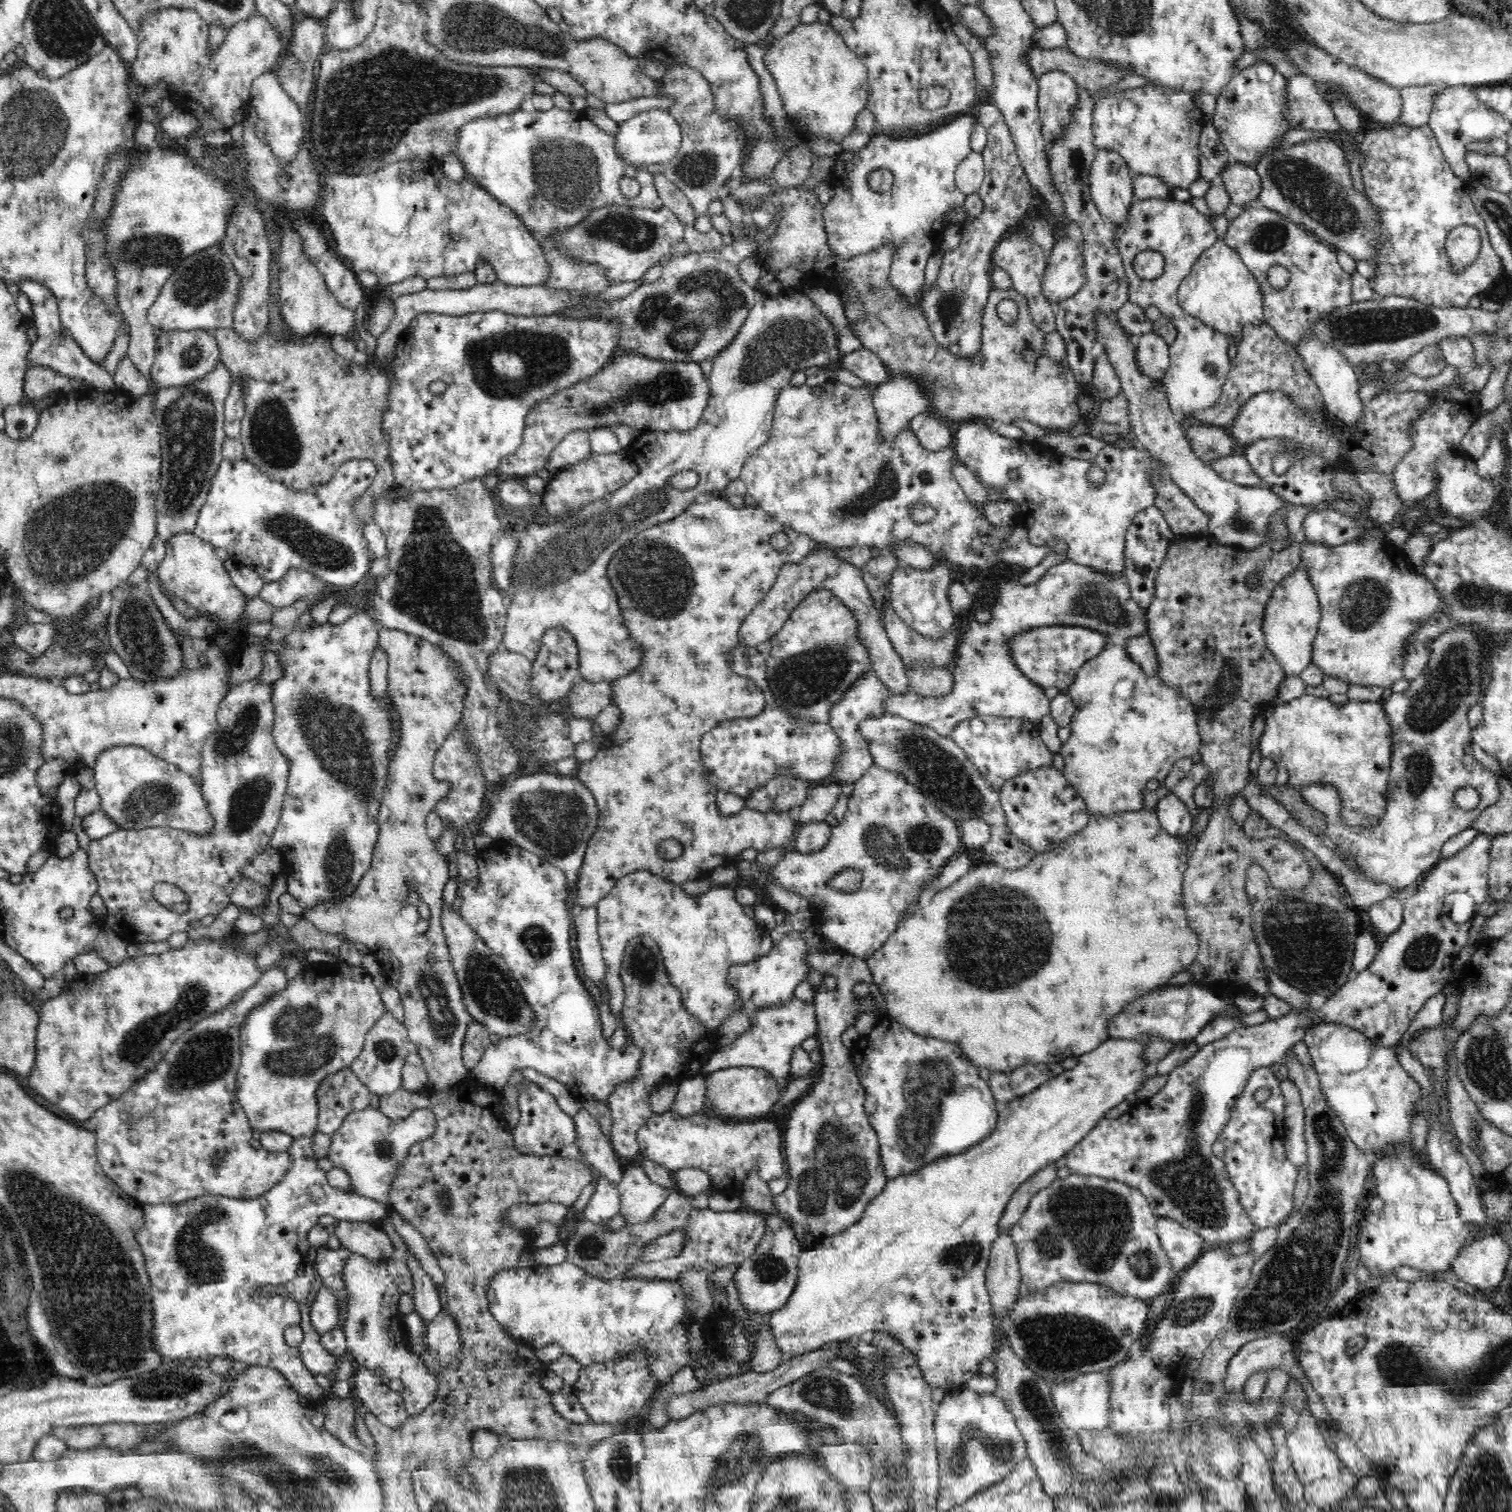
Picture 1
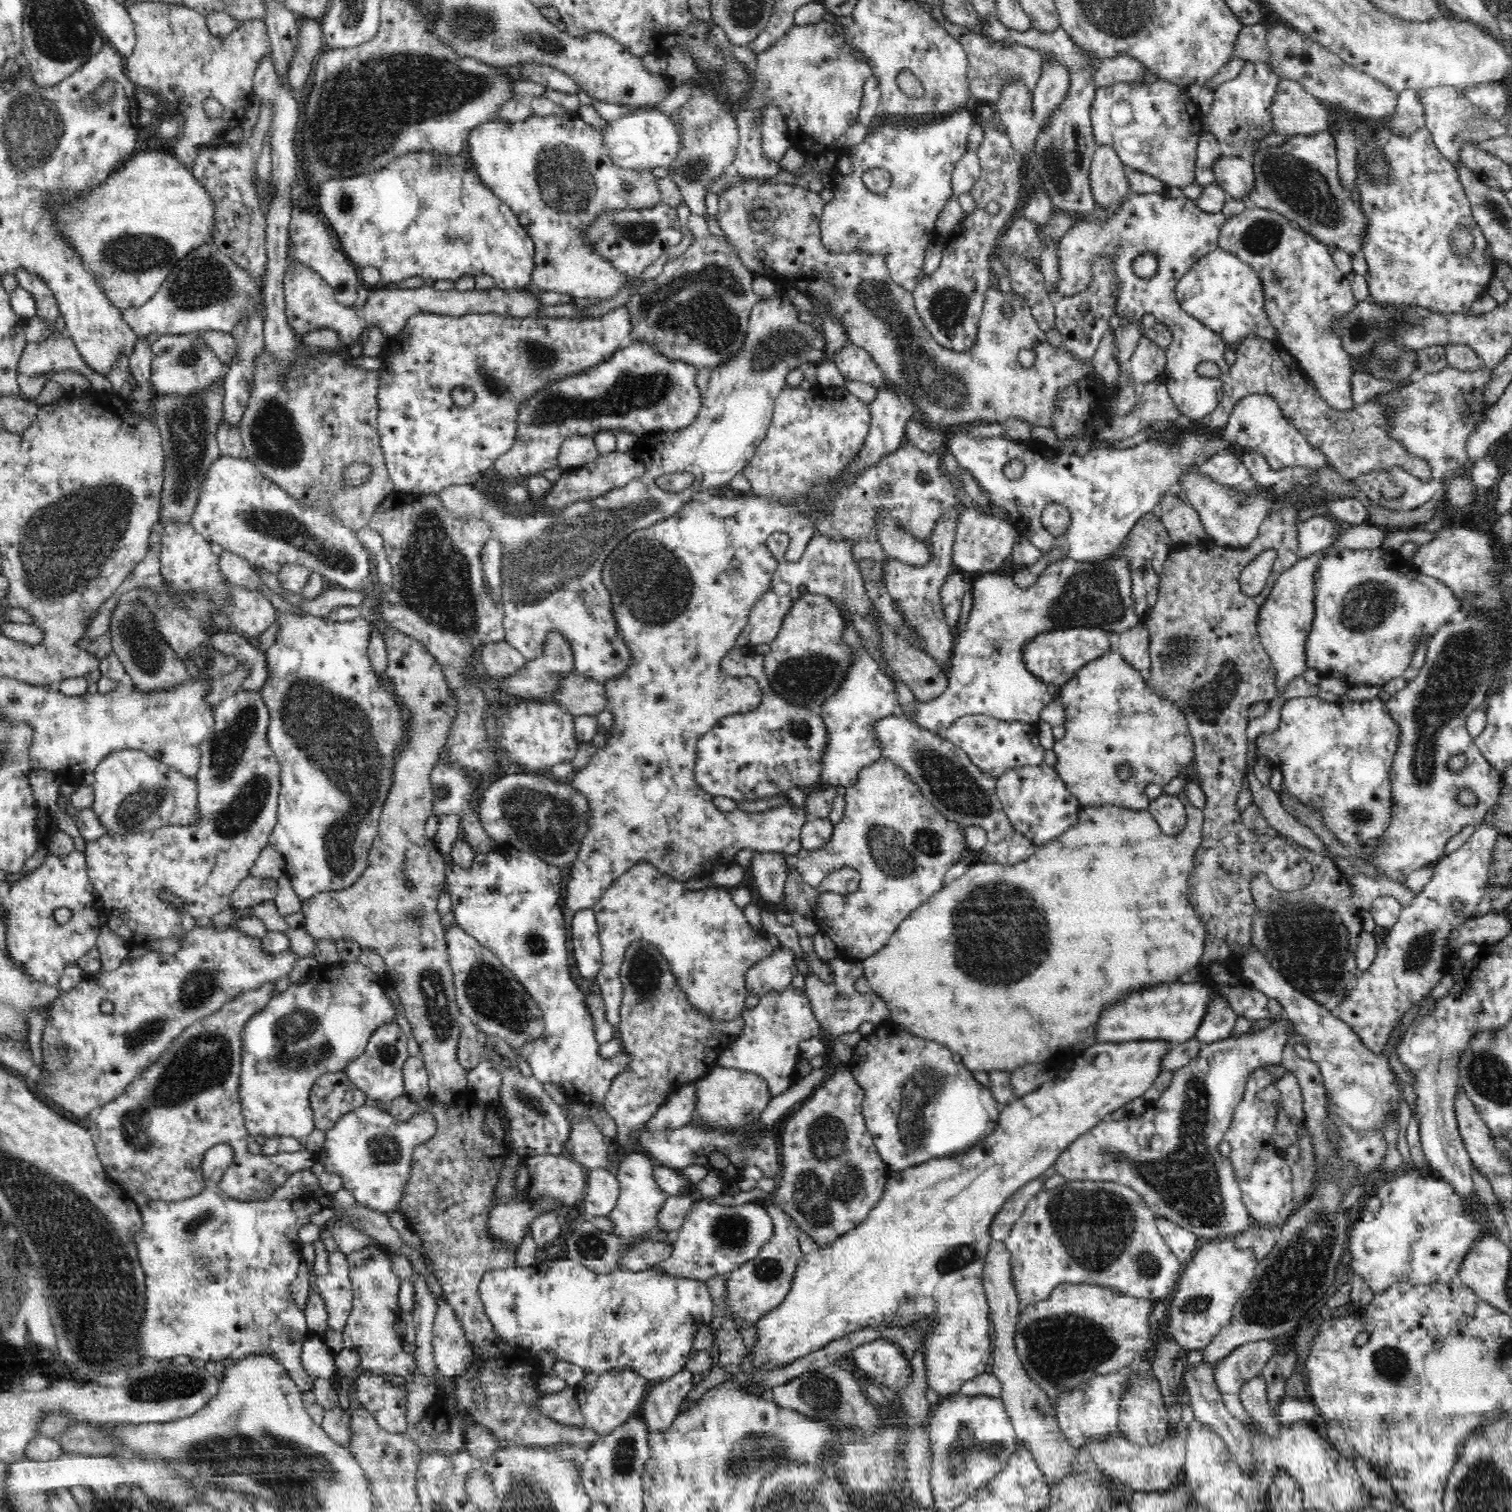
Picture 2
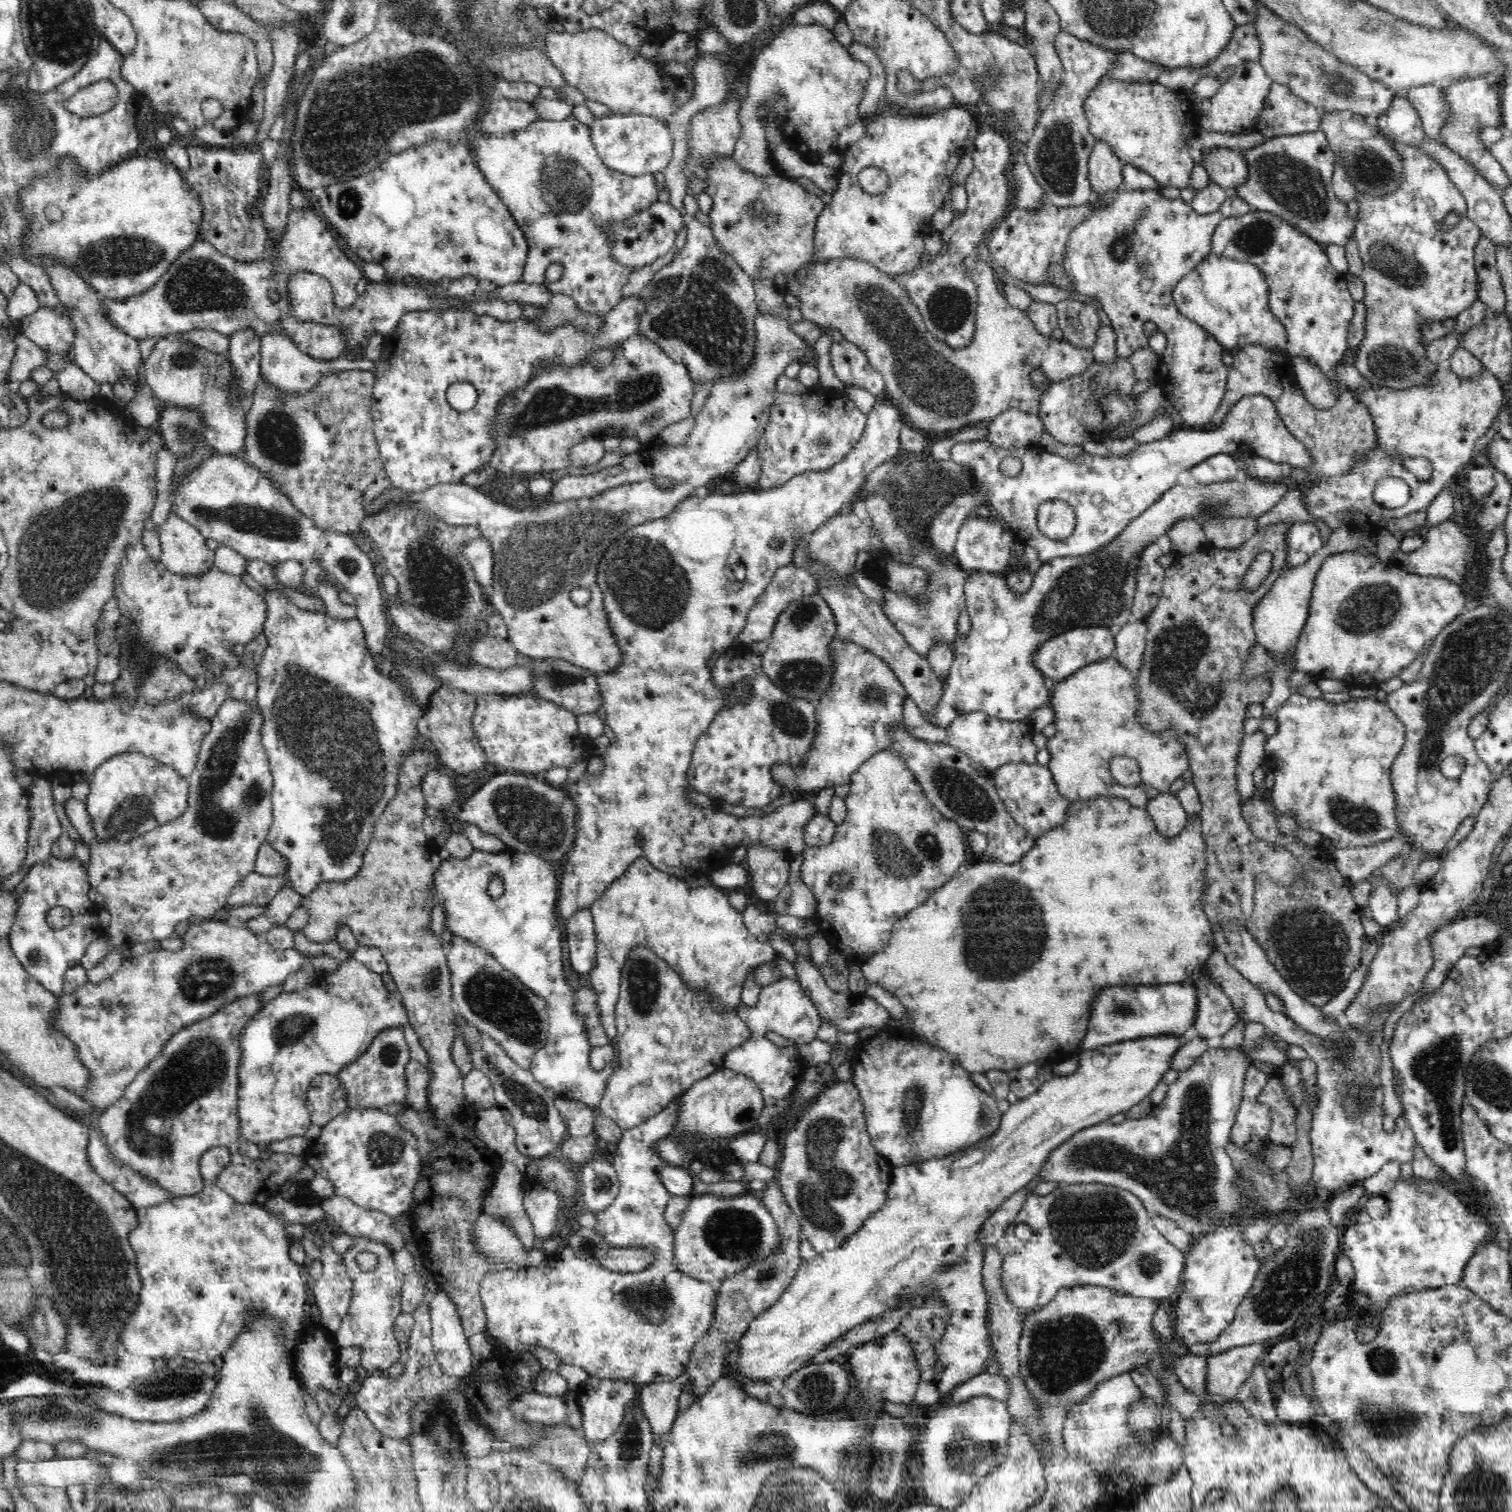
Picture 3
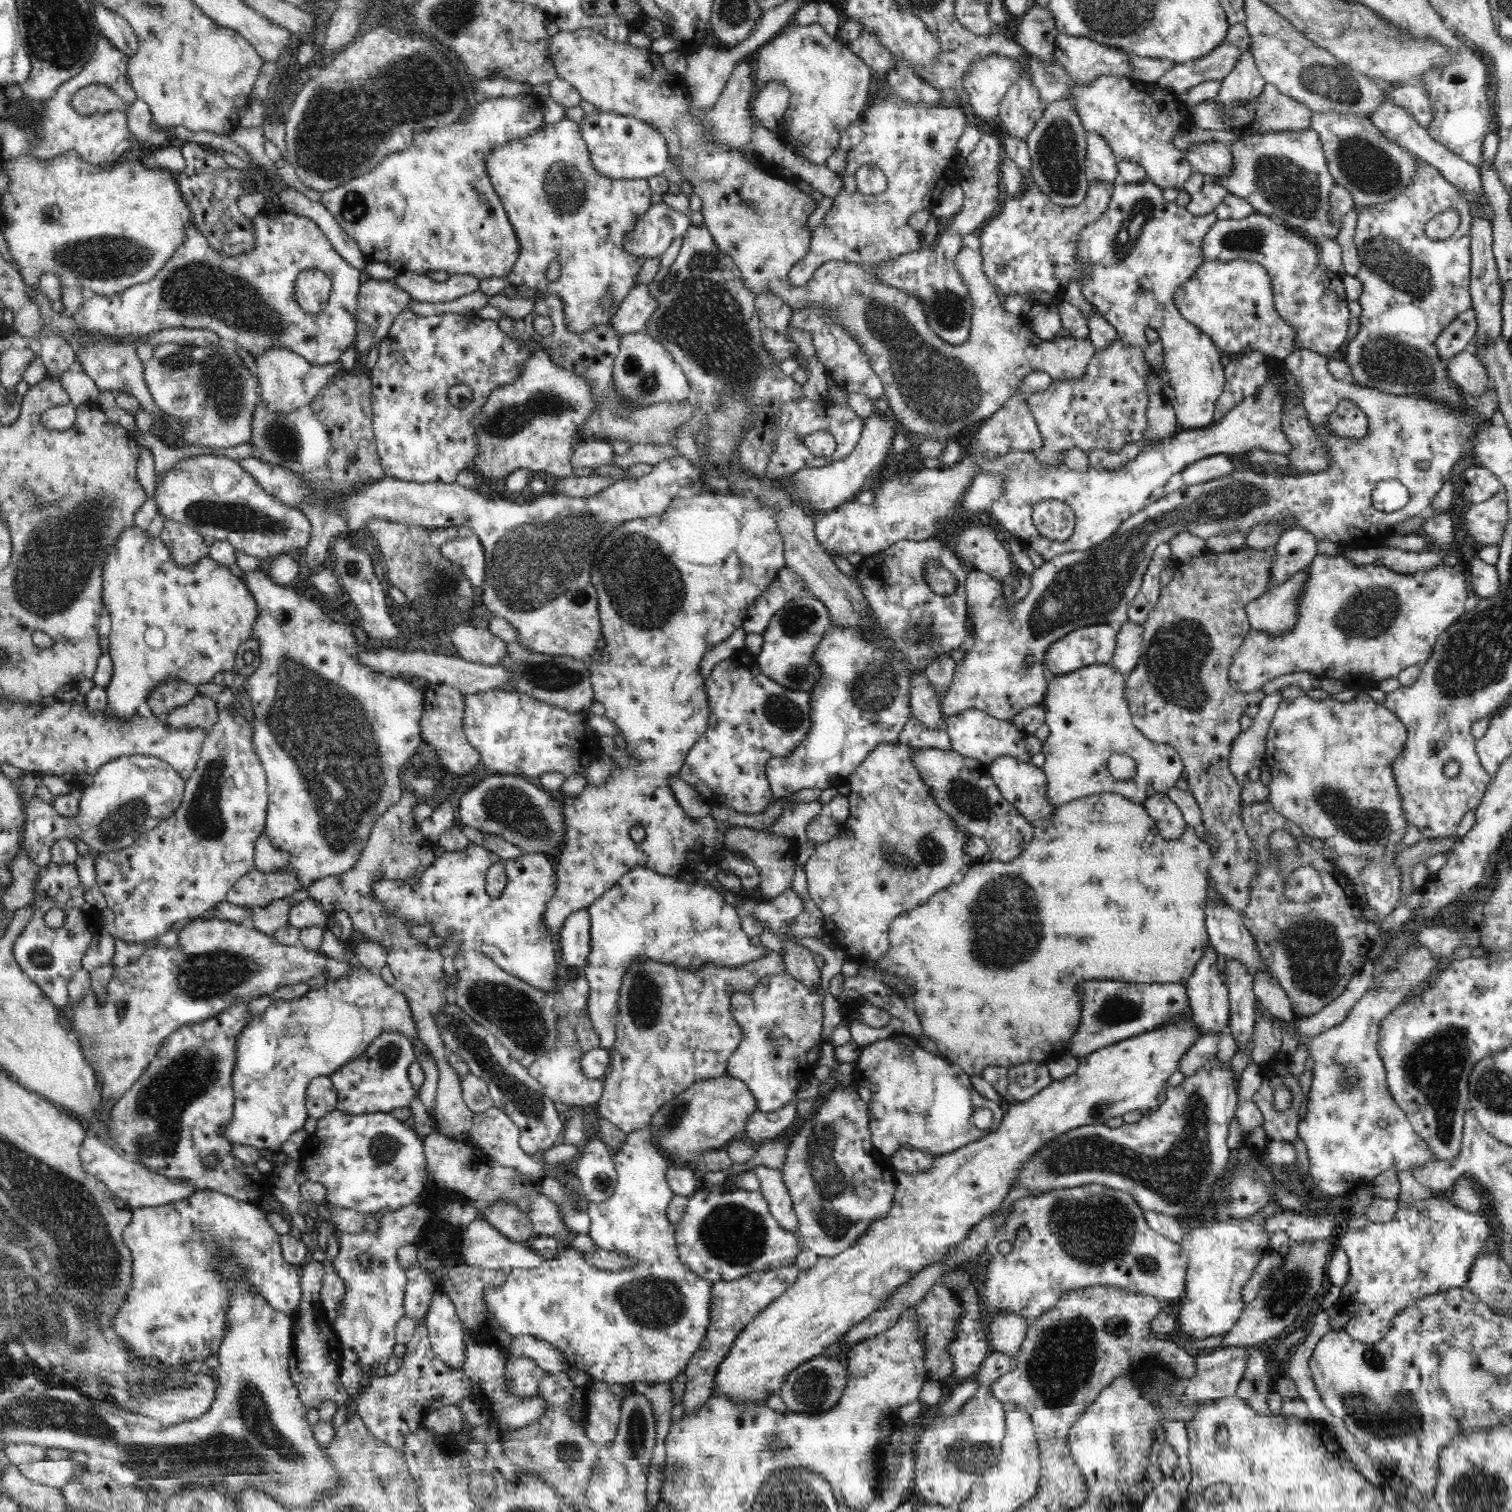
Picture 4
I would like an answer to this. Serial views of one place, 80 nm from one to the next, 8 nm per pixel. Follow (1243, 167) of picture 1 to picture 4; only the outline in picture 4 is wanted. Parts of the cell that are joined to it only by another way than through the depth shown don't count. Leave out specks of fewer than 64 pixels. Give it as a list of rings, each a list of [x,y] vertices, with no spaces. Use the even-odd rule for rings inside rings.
[[[1196,142],[1185,152],[1190,162],[1191,174],[1210,175],[1214,179],[1229,175],[1234,157],[1224,142]]]

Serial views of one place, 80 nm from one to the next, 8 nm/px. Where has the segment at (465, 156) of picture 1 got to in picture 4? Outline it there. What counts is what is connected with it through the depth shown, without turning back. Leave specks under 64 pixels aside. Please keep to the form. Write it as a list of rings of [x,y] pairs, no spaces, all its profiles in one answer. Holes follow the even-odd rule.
[[[569,119],[545,124],[536,135],[494,150],[487,157],[486,171],[506,209],[520,246],[520,256],[507,274],[509,284],[528,286],[545,297],[557,296],[563,302],[565,325],[574,334],[584,334],[598,324],[609,324],[624,298],[636,286],[640,268],[645,263],[645,260],[635,258],[625,250],[624,240],[638,218],[644,216],[653,203],[648,180],[615,180],[596,172],[588,147],[582,140],[580,124]],[[552,262],[558,262],[561,268],[560,276],[554,281],[546,278]],[[607,288],[613,294],[613,303],[602,309],[599,300]]]

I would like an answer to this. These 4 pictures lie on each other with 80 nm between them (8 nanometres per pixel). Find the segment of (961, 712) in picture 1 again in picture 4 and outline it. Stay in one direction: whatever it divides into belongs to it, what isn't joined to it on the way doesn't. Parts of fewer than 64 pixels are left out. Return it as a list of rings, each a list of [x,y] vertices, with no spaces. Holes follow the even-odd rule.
[[[1298,348],[1294,349],[1290,353],[1290,356],[1287,356],[1284,360],[1284,365],[1292,373],[1292,375],[1294,375],[1294,378],[1298,381],[1298,385],[1302,387],[1303,404],[1308,415],[1308,420],[1310,421],[1311,426],[1314,427],[1317,437],[1325,442],[1327,455],[1331,458],[1331,463],[1328,468],[1318,472],[1300,472],[1299,476],[1298,474],[1281,474],[1280,472],[1276,472],[1276,470],[1272,470],[1272,472],[1268,472],[1267,474],[1265,471],[1255,472],[1254,469],[1234,469],[1230,474],[1218,477],[1217,479],[1209,480],[1202,484],[1188,486],[1184,488],[1184,490],[1176,489],[1166,495],[1162,494],[1162,496],[1146,505],[1142,510],[1130,515],[1118,527],[1118,530],[1116,530],[1112,536],[1109,536],[1106,540],[1100,542],[1100,544],[1095,544],[1092,548],[1087,548],[1085,551],[1072,551],[1059,554],[1058,556],[1053,557],[1052,560],[1047,560],[1044,564],[1042,564],[1042,566],[1040,566],[1040,568],[1035,568],[1031,574],[1031,589],[1028,596],[1026,596],[1025,600],[1017,602],[1014,607],[1006,607],[1006,597],[1004,597],[1003,588],[1001,588],[1001,582],[999,580],[990,578],[990,575],[987,575],[981,570],[970,568],[969,573],[967,574],[965,587],[968,614],[972,614],[975,620],[975,632],[973,635],[975,644],[970,650],[965,651],[965,655],[962,660],[957,661],[958,663],[955,667],[955,676],[954,679],[952,679],[952,684],[950,684],[948,692],[945,692],[942,696],[941,709],[942,719],[944,719],[944,722],[949,718],[949,716],[954,716],[955,714],[969,708],[976,708],[990,716],[993,716],[994,718],[1010,721],[1013,716],[1016,716],[1025,708],[1034,705],[1041,706],[1047,691],[1044,669],[1045,656],[1046,652],[1048,652],[1048,648],[1054,645],[1058,640],[1061,640],[1064,636],[1066,636],[1066,634],[1069,634],[1081,627],[1092,626],[1094,624],[1111,624],[1117,632],[1120,631],[1122,625],[1128,620],[1128,610],[1132,605],[1132,601],[1135,600],[1135,597],[1140,590],[1140,586],[1142,586],[1142,580],[1144,578],[1144,574],[1146,574],[1148,566],[1150,566],[1150,560],[1152,560],[1152,556],[1154,556],[1154,550],[1156,550],[1156,548],[1158,548],[1158,544],[1162,544],[1162,542],[1170,543],[1170,540],[1172,540],[1176,534],[1180,534],[1180,532],[1189,532],[1190,534],[1193,532],[1194,536],[1208,540],[1210,536],[1216,536],[1216,534],[1230,534],[1230,532],[1234,532],[1234,530],[1241,530],[1243,534],[1249,534],[1252,528],[1256,528],[1258,524],[1264,524],[1264,522],[1279,522],[1279,524],[1283,526],[1283,531],[1292,530],[1292,528],[1303,528],[1314,535],[1316,542],[1320,542],[1320,540],[1330,540],[1330,542],[1334,542],[1334,544],[1337,544],[1342,550],[1344,550],[1345,548],[1348,548],[1348,546],[1350,546],[1350,548],[1354,548],[1354,546],[1360,546],[1360,548],[1368,548],[1368,546],[1378,547],[1382,544],[1382,542],[1385,542],[1390,535],[1396,533],[1395,529],[1397,524],[1402,524],[1402,522],[1406,522],[1406,520],[1410,520],[1410,518],[1414,518],[1414,516],[1423,515],[1429,512],[1431,502],[1435,499],[1435,496],[1441,489],[1443,482],[1448,479],[1448,474],[1452,472],[1452,467],[1456,464],[1456,462],[1458,462],[1458,460],[1460,460],[1460,458],[1462,458],[1464,450],[1471,448],[1471,444],[1475,439],[1475,434],[1481,427],[1481,424],[1484,421],[1491,421],[1492,416],[1494,416],[1494,413],[1499,409],[1498,394],[1495,392],[1495,388],[1493,388],[1493,380],[1488,380],[1490,381],[1490,388],[1484,392],[1482,397],[1474,398],[1470,396],[1470,394],[1463,394],[1463,402],[1458,407],[1448,407],[1448,405],[1434,403],[1434,401],[1428,401],[1426,398],[1414,396],[1414,394],[1413,396],[1398,396],[1398,394],[1382,392],[1377,388],[1358,386],[1357,384],[1350,383],[1348,380],[1338,380],[1328,371],[1328,360],[1329,358],[1324,355],[1320,355],[1308,349]],[[1342,400],[1352,401],[1356,404],[1356,406],[1360,407],[1364,411],[1369,422],[1366,437],[1362,437],[1361,439],[1348,439],[1348,437],[1342,438],[1340,436],[1330,435],[1330,431],[1326,429],[1328,416],[1334,412],[1334,409],[1338,407],[1338,404],[1341,403]],[[1420,462],[1428,462],[1429,465],[1425,469],[1420,469],[1420,467],[1418,467]],[[1394,478],[1402,482],[1402,484],[1404,484],[1404,486],[1408,489],[1408,492],[1410,493],[1408,504],[1406,504],[1404,508],[1395,510],[1394,512],[1382,512],[1373,505],[1372,492],[1374,492],[1374,488],[1376,488],[1376,484],[1378,484],[1378,482]],[[1029,654],[1034,656],[1036,659],[1036,662],[1034,662],[1034,665],[1031,667],[1027,667],[1026,663],[1026,658]]]

